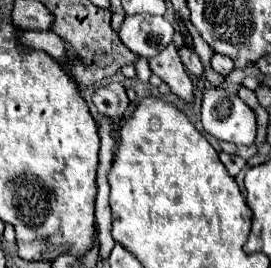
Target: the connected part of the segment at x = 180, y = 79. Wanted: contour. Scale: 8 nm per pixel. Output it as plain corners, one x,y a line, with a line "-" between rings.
175,44
167,46
167,50
163,50
155,58
151,58
149,66
151,66
151,72
157,74
171,88
171,92
175,96
179,96
183,102
191,104
195,100
195,96
193,96
193,80
187,74
187,70
185,70
179,54
177,54

